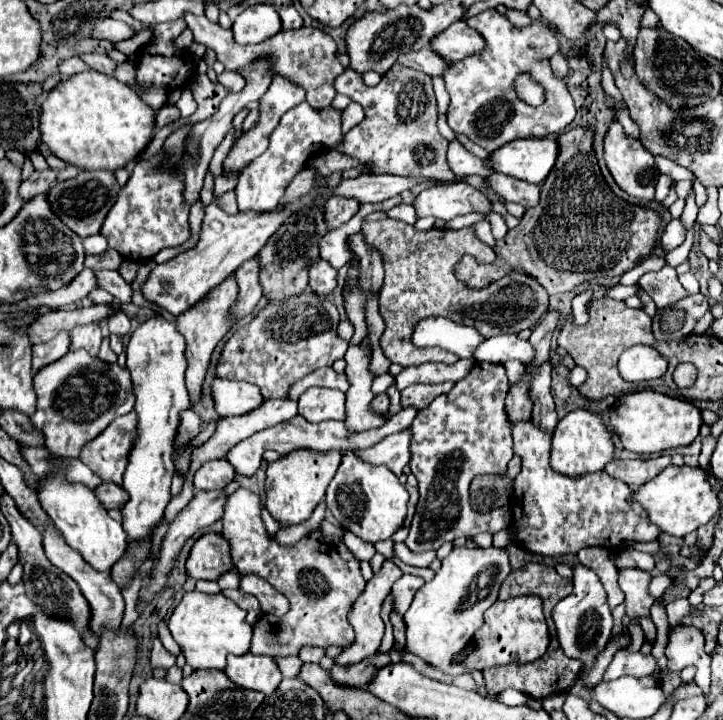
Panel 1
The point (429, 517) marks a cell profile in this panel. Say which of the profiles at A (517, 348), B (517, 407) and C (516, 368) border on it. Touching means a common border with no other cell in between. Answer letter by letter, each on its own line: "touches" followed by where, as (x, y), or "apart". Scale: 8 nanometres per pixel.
A: touches (490, 361)
B: touches (504, 408)
C: touches (505, 375)

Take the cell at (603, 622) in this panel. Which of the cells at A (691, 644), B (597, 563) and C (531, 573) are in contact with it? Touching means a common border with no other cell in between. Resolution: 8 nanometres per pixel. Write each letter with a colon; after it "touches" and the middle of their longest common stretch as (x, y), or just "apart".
A: apart
B: touches (600, 582)
C: touches (562, 598)

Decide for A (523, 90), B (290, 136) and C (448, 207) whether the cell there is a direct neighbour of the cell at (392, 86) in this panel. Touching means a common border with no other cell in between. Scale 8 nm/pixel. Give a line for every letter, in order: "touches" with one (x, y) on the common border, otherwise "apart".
A: apart
B: touches (341, 143)
C: touches (444, 182)

